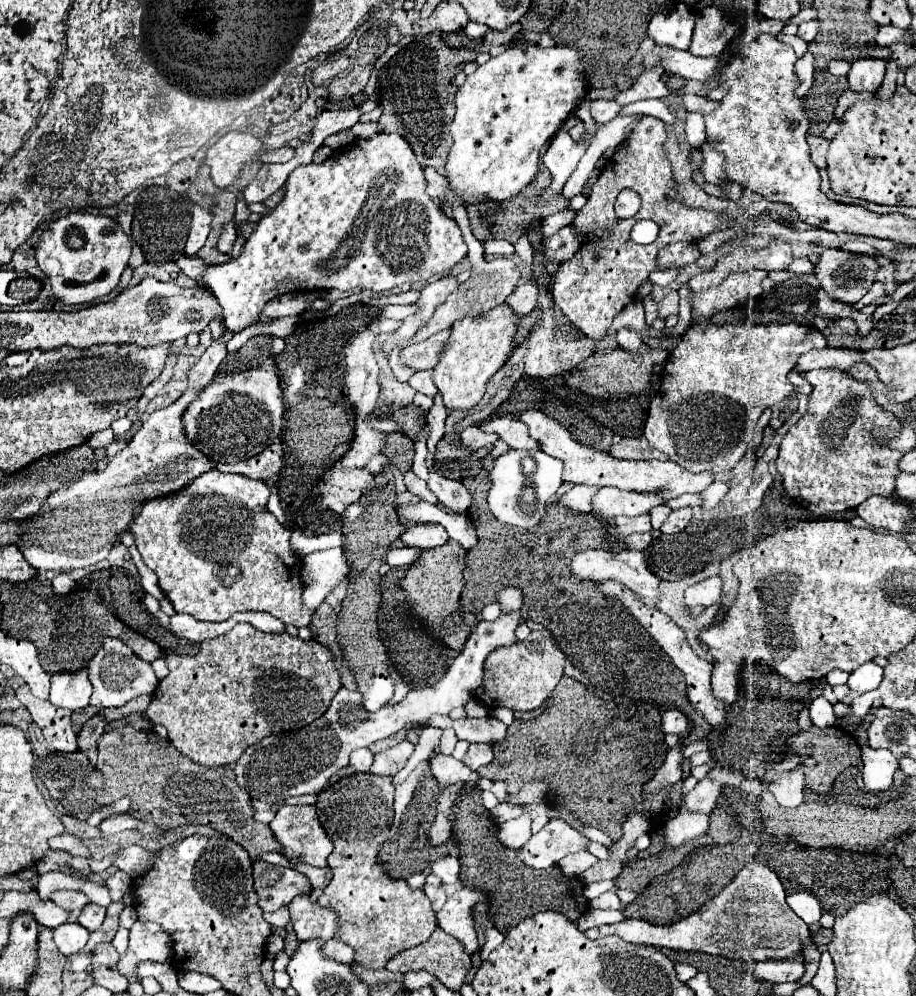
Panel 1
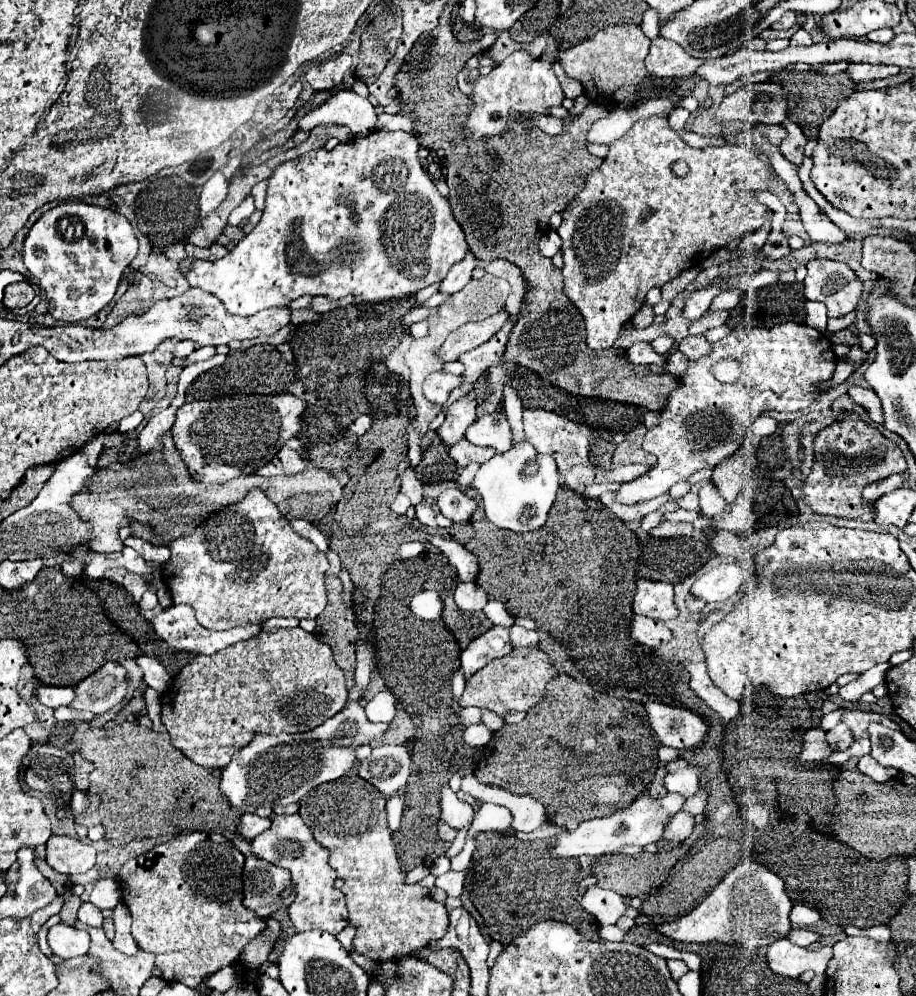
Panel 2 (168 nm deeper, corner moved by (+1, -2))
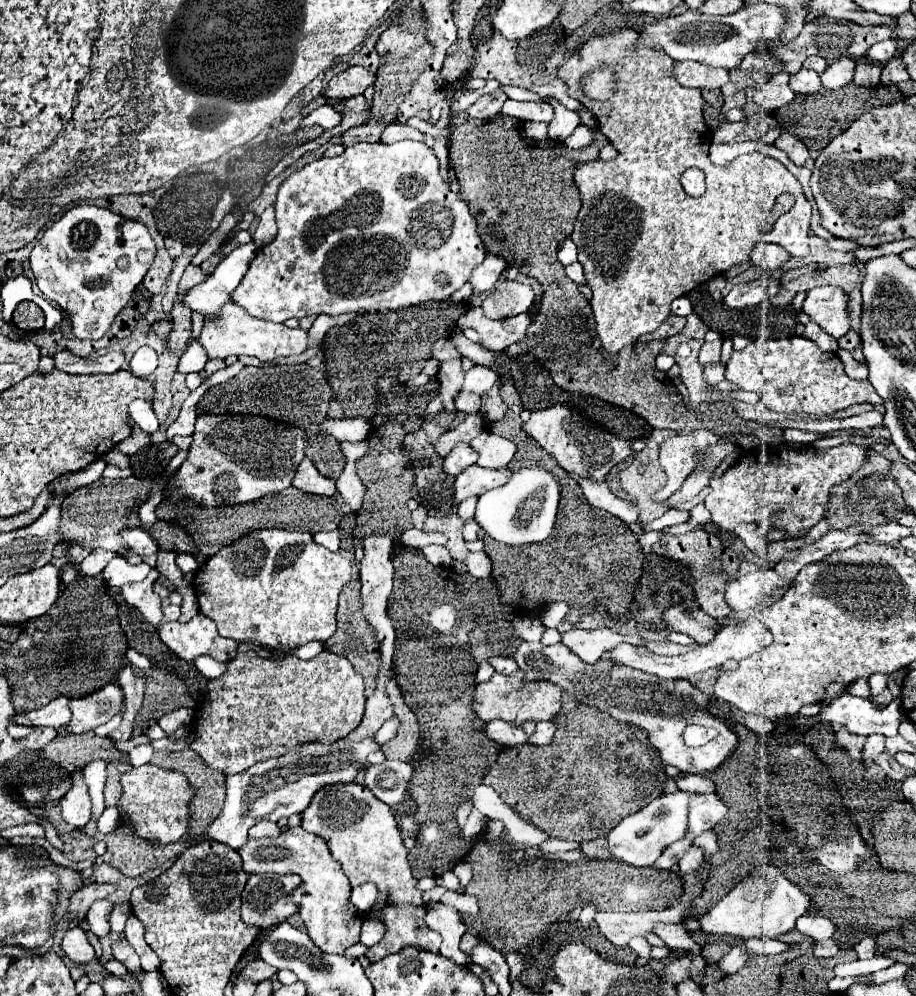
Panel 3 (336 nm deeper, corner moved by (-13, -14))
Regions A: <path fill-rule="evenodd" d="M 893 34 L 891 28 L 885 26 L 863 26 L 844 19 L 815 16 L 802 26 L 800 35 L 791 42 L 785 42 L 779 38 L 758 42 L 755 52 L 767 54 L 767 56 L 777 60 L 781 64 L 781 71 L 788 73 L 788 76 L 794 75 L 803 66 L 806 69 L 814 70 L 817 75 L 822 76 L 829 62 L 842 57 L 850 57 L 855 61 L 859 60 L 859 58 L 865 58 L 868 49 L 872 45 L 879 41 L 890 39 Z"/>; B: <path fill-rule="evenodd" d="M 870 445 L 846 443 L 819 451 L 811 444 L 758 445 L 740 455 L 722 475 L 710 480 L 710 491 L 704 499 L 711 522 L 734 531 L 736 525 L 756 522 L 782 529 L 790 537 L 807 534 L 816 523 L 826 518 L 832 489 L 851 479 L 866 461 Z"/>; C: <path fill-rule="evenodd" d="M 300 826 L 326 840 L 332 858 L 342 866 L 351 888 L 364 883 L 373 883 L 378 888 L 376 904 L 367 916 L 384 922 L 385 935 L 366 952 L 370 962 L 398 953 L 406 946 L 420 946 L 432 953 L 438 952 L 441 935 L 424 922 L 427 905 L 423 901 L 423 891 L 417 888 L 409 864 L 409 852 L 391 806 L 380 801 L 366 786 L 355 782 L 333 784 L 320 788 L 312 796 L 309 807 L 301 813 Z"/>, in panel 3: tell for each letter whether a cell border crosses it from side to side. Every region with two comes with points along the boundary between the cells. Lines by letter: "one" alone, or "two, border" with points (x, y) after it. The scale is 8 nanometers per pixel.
A: two, border (828, 62), (822, 56), (810, 55), (803, 61), (803, 65)
B: one
C: one

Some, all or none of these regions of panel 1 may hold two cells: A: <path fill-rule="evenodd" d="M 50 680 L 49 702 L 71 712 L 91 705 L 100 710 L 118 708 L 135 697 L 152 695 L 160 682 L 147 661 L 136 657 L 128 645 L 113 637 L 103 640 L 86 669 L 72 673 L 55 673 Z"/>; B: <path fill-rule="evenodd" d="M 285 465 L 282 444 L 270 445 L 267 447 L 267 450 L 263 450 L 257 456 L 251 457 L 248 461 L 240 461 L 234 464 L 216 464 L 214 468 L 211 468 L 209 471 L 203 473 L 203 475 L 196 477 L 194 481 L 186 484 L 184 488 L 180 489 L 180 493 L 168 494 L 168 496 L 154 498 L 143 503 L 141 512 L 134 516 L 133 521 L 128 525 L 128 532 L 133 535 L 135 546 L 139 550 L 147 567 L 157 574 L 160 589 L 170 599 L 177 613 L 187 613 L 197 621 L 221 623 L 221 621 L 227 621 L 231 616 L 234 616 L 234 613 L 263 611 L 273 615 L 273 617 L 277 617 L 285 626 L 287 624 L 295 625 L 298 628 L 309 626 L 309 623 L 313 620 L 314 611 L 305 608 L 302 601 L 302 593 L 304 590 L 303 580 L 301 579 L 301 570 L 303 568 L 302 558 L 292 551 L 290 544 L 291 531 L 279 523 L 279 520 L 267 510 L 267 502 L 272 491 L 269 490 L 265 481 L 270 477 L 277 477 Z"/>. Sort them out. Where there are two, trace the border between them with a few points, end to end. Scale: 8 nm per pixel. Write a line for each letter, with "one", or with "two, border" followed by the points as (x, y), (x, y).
A: two, border (86, 669), (87, 679), (91, 686), (89, 705)
B: two, border (214, 467), (223, 472), (240, 473), (248, 478), (264, 481)

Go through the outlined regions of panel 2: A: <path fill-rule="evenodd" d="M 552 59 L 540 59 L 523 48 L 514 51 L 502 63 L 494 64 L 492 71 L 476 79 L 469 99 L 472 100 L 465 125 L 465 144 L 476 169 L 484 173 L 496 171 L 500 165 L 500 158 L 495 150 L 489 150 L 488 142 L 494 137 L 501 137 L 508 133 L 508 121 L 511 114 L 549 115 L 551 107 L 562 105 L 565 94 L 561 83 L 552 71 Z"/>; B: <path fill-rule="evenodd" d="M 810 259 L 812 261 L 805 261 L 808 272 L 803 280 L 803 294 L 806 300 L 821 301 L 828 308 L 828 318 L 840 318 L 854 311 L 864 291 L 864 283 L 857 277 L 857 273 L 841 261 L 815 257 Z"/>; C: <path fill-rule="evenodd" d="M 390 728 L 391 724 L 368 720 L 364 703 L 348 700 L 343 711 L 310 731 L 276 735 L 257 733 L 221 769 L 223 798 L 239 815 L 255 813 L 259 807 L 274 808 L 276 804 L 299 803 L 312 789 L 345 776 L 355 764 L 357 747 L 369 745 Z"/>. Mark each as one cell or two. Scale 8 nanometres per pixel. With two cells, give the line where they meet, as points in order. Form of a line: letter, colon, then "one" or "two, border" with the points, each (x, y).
A: one
B: one
C: one

